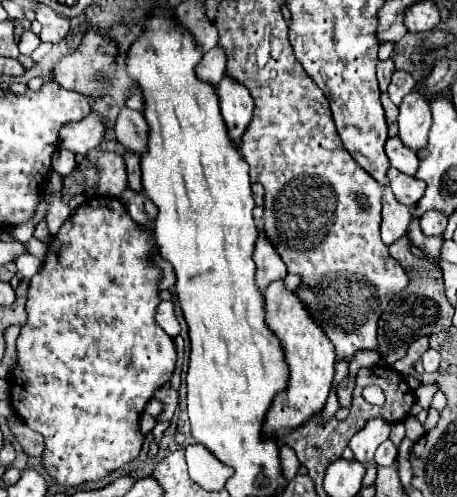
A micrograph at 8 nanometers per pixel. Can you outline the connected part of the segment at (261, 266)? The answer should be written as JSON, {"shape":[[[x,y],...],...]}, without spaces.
{"shape":[[[260,230],[258,240],[254,244],[254,262],[256,262],[256,284],[264,290],[268,282],[274,282],[276,278],[286,276],[286,266],[276,252],[270,238]]]}

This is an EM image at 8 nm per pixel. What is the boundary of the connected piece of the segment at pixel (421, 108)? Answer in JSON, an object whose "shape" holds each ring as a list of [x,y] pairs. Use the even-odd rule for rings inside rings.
{"shape":[[[412,90],[400,104],[400,116],[398,116],[398,126],[400,126],[400,140],[412,148],[420,150],[424,142],[428,140],[428,130],[432,126],[432,116],[430,116],[430,102],[416,90]]]}

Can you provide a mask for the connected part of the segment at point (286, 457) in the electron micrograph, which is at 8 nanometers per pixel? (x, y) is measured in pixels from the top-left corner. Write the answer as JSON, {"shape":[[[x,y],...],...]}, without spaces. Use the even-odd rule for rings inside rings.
{"shape":[[[280,446],[280,460],[282,460],[282,468],[284,468],[284,476],[286,480],[292,480],[298,474],[300,462],[296,458],[296,452],[290,446]]]}

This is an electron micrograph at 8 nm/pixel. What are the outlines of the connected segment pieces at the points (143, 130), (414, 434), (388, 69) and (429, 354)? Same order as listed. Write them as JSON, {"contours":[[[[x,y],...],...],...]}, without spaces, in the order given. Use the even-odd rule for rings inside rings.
{"contours":[[[[122,108],[116,118],[116,140],[130,152],[142,156],[148,150],[148,124],[144,114],[138,110]]],[[[408,416],[408,418],[406,418],[406,436],[408,436],[412,442],[416,442],[418,438],[424,436],[424,428],[422,428],[422,424],[418,422],[416,416]]],[[[392,60],[378,62],[378,82],[380,82],[382,92],[386,92],[388,84],[390,84],[390,78],[392,78],[392,72],[394,72],[394,62]]],[[[428,348],[424,354],[422,354],[422,364],[424,364],[424,370],[426,372],[436,372],[438,370],[438,364],[440,364],[440,354],[432,348]]]]}

